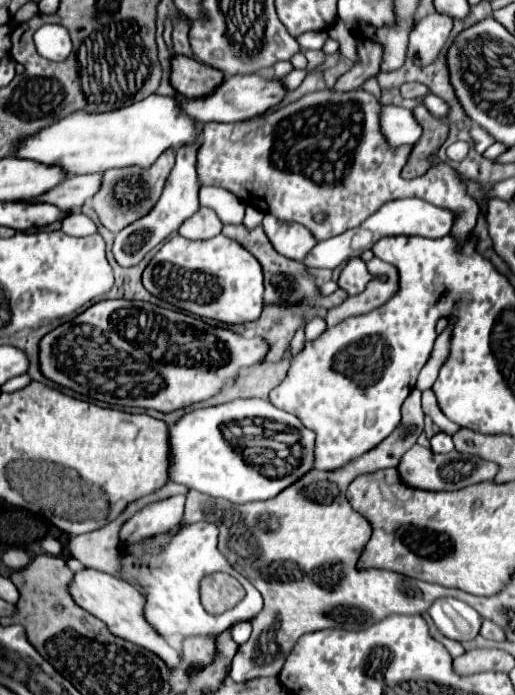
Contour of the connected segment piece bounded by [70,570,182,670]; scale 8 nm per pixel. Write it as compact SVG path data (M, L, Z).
M84 570L74 576L74 580L70 584L70 594L76 600L76 604L80 604L84 610L88 610L96 618L100 618L110 628L112 634L154 652L158 658L162 658L166 662L166 666L170 670L178 668L178 664L182 660L180 652L170 648L168 642L156 632L156 628L152 628L152 624L148 624L148 620L144 620L144 594L138 592L134 586L130 586L128 582L122 582L110 574L98 572L98 570Z

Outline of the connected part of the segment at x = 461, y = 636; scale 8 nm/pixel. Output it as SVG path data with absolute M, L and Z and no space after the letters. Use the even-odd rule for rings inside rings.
M456 598L436 600L428 614L432 616L438 630L456 642L474 640L482 626L480 614L472 606Z

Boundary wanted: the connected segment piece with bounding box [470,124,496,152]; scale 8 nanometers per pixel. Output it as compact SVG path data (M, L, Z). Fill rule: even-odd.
M474 124L474 126L470 128L470 134L472 134L472 140L474 140L474 148L476 148L478 152L484 152L490 144L496 142L496 140L494 140L482 126L478 126L478 124Z

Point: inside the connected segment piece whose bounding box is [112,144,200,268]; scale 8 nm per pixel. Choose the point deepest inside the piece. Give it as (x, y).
(179, 201)

